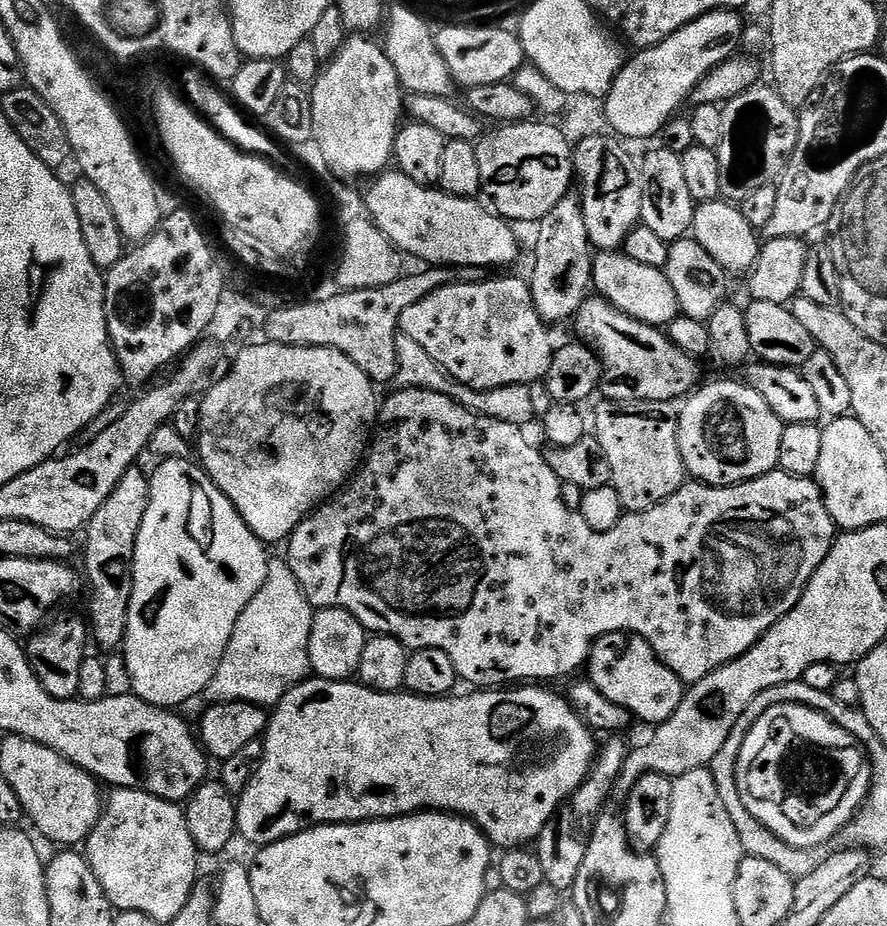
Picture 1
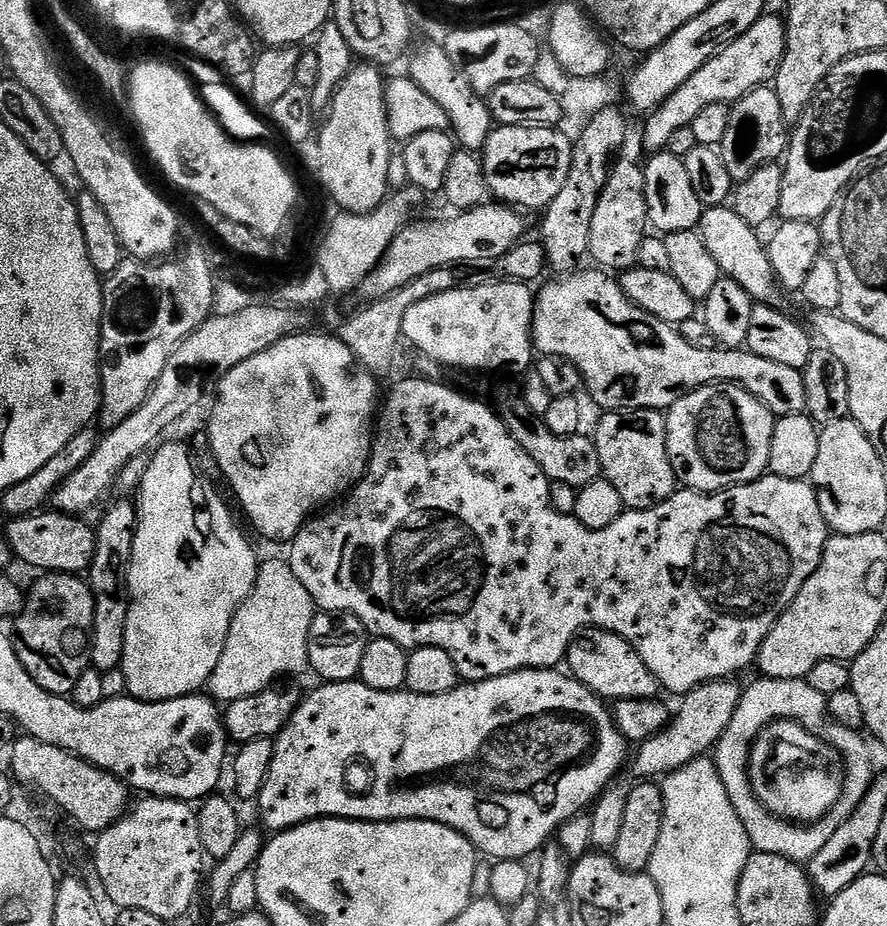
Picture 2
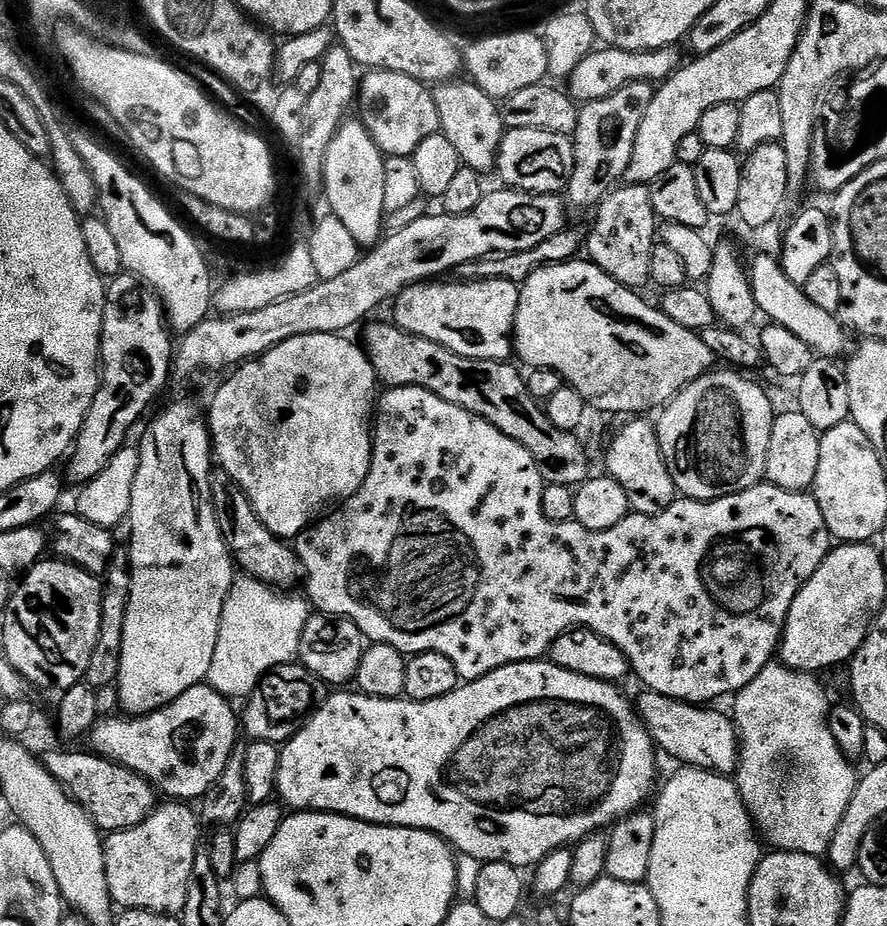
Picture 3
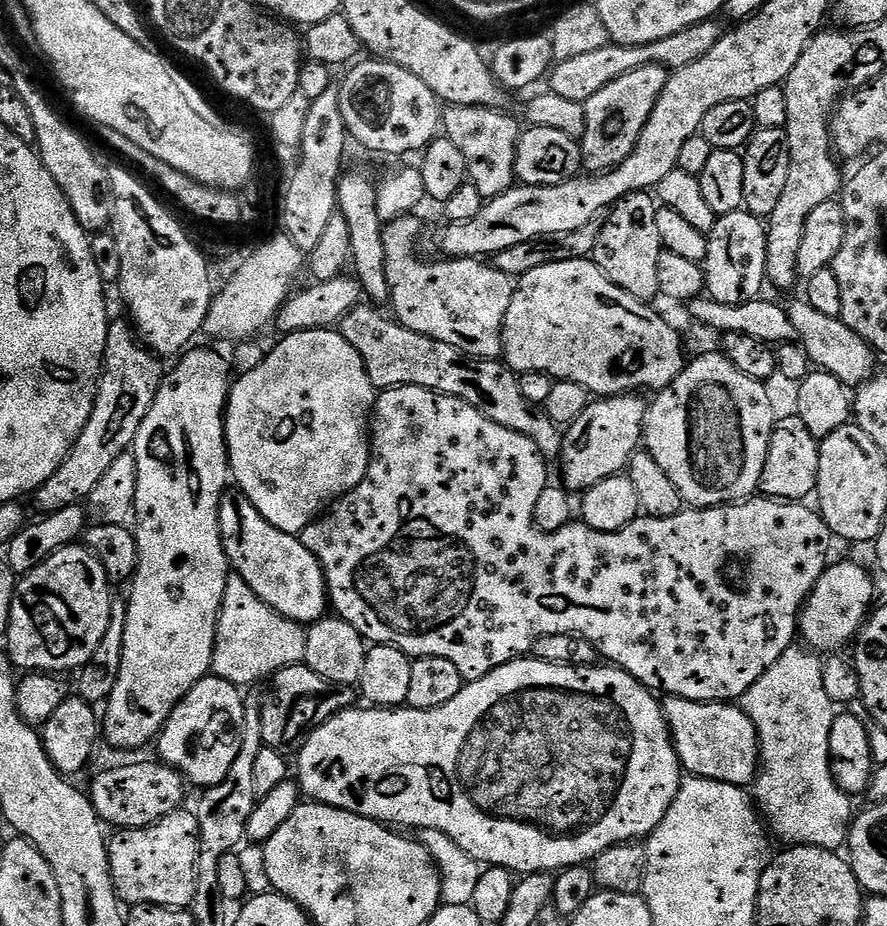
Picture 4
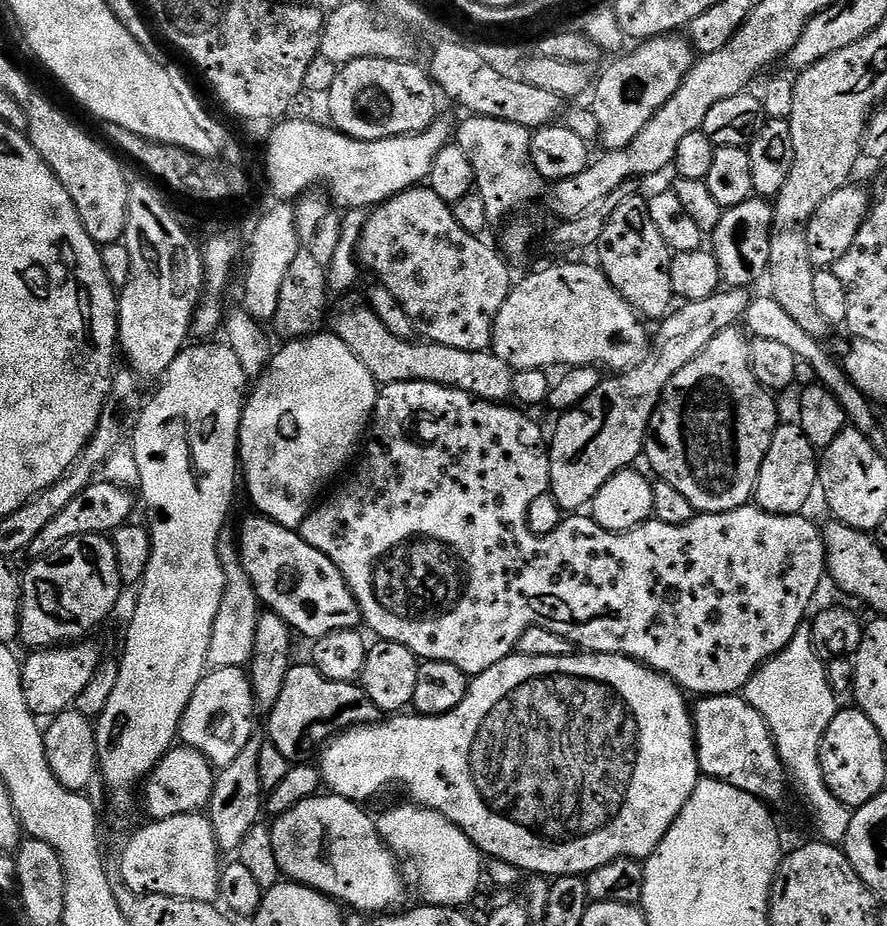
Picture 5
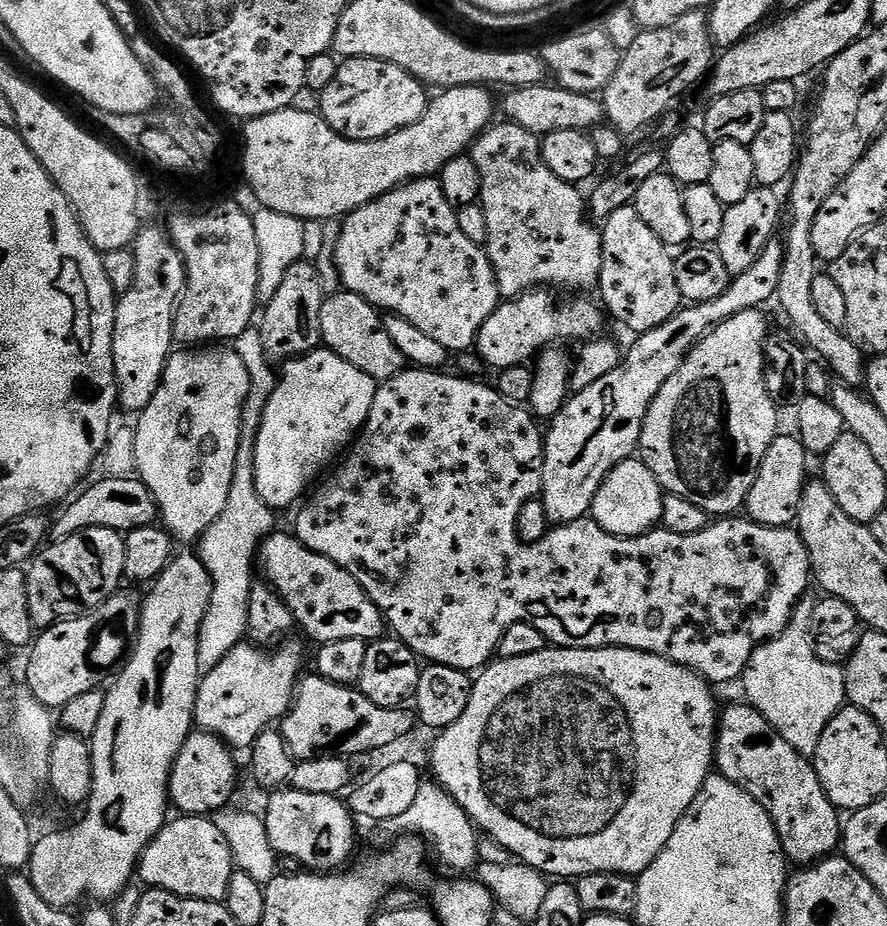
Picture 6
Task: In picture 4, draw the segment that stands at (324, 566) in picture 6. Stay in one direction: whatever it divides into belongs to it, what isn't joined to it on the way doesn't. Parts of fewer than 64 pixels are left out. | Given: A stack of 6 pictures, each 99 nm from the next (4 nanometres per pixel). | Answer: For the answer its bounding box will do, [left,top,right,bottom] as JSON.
[219,489,329,626]

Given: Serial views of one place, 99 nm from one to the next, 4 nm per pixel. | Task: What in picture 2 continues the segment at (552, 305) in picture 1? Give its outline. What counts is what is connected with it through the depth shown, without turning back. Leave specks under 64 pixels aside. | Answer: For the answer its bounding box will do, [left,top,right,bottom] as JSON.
[538,106,628,274]

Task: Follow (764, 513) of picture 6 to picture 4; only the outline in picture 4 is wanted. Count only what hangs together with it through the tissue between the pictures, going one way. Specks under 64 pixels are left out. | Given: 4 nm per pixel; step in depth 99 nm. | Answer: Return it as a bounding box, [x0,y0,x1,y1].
[759,414,820,501]

